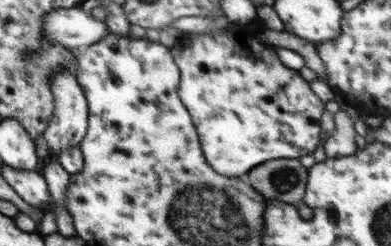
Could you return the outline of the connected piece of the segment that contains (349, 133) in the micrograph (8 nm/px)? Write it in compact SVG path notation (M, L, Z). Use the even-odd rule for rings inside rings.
M340 110L333 114L335 130L325 140L324 148L328 158L352 156L357 152L355 144L355 119L345 111Z

